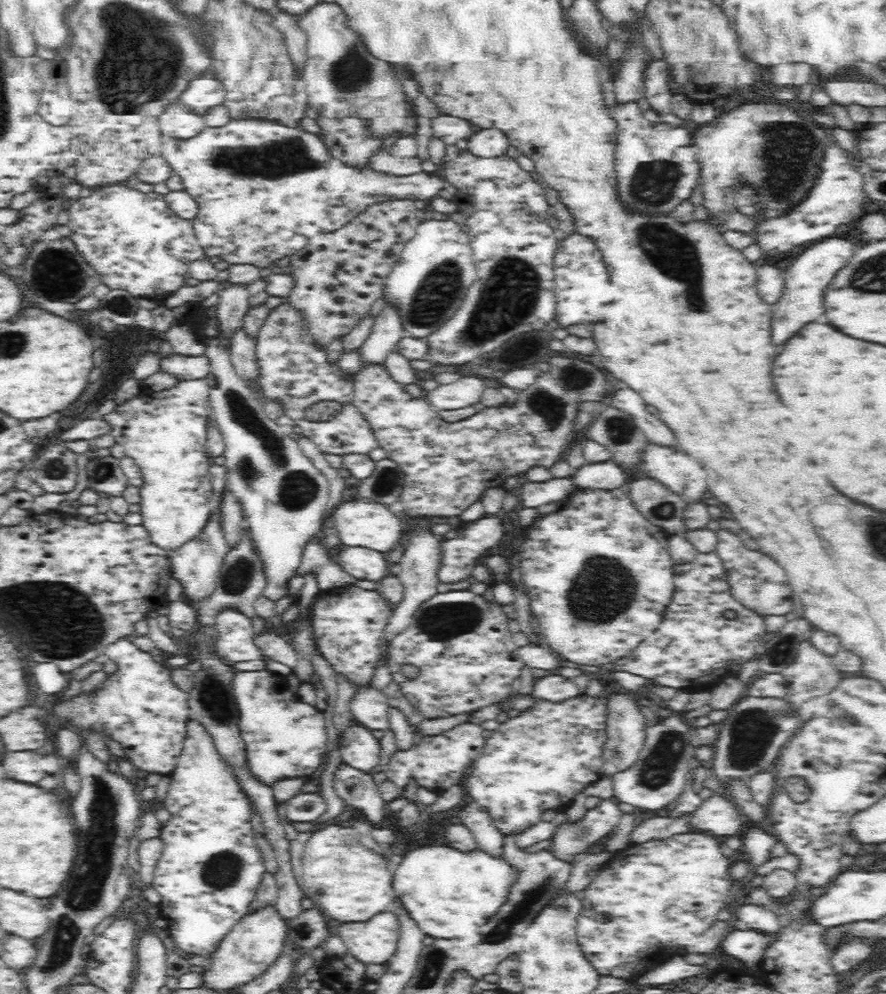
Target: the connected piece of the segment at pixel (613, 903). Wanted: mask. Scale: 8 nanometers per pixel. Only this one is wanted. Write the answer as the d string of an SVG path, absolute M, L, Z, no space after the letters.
M694 832L673 834L666 840L650 840L615 852L592 876L586 888L578 892L581 908L574 919L574 934L582 956L602 976L630 978L628 974L614 972L622 970L624 962L632 958L636 960L656 954L658 946L688 946L690 942L684 938L688 934L704 934L724 907L732 884L728 858L720 838Z

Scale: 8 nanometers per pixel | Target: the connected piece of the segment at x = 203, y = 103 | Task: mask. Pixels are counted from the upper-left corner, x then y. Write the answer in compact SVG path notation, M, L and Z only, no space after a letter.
M208 74L186 83L178 102L187 106L194 114L204 114L210 108L220 105L223 99L223 88Z

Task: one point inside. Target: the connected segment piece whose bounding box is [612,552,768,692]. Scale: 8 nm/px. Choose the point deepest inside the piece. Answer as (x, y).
(689, 653)

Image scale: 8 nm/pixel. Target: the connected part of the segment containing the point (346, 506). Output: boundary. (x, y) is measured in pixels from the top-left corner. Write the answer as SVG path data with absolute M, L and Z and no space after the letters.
M370 500L342 502L338 508L332 510L332 526L338 532L342 544L366 547L381 553L398 546L403 530L398 516L390 512L386 504Z

